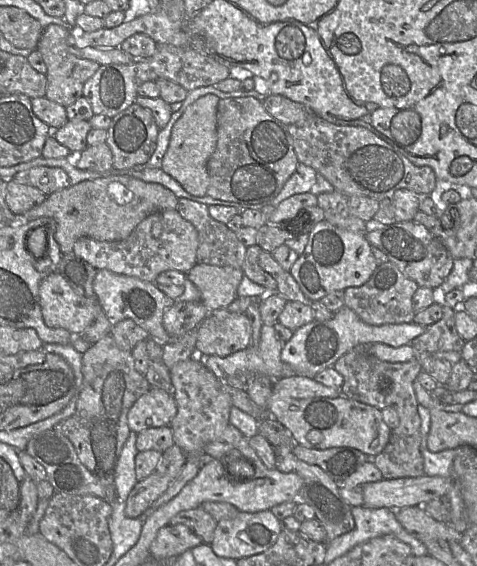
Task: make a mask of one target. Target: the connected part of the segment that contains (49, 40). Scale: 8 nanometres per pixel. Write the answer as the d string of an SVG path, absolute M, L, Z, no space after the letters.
M50 24L43 29L36 48L47 68L47 91L45 96L65 108L83 96L86 81L100 67L100 64L95 61L78 58L69 52L69 35L69 28L58 24Z

